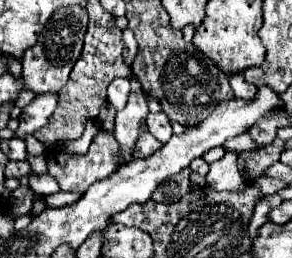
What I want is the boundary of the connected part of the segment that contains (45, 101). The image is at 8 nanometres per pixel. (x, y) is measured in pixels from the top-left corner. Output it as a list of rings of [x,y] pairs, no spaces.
[[[49,93],[49,95],[37,95],[27,107],[23,107],[23,113],[19,117],[19,129],[17,129],[17,137],[25,139],[25,135],[35,133],[37,129],[45,127],[49,117],[53,115],[55,107],[57,107],[57,99],[59,93]]]

